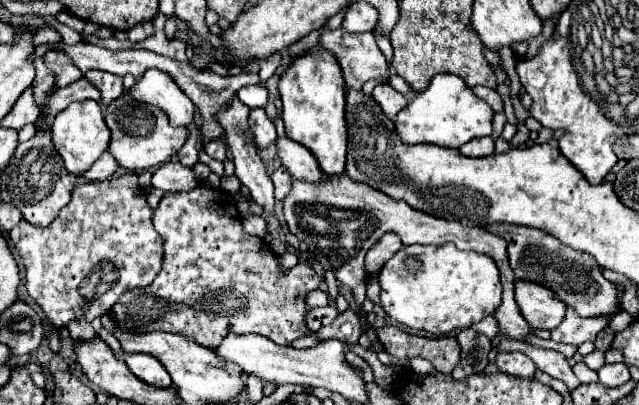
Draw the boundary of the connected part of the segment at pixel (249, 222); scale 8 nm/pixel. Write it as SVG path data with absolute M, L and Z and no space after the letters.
M249 215L247 219L243 219L243 229L249 235L257 235L257 237L265 237L267 233L267 221L263 217L257 215Z

